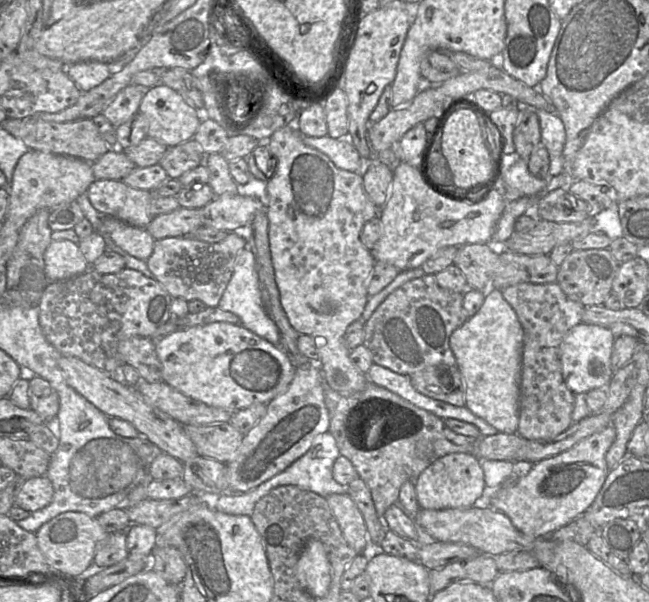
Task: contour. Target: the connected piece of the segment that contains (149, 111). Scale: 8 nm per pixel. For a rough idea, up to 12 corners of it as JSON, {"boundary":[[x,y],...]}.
{"boundary":[[163,84],[144,91],[147,137],[166,147],[192,139],[200,111]]}

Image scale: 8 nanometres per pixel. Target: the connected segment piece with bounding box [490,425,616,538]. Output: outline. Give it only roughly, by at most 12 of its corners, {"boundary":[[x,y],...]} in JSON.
{"boundary":[[612,425],[534,463],[490,508],[544,537],[592,505]]}

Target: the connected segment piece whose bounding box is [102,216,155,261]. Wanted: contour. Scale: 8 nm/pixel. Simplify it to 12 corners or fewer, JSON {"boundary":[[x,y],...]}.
{"boundary":[[102,218],[103,232],[122,250],[147,261],[155,239],[145,228]]}

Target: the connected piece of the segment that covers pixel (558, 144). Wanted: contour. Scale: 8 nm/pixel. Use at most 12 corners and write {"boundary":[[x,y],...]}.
{"boundary":[[535,109],[549,174],[564,170],[564,124],[556,113]]}

